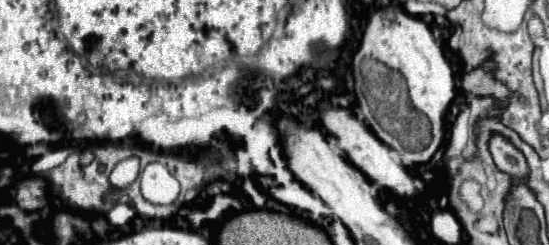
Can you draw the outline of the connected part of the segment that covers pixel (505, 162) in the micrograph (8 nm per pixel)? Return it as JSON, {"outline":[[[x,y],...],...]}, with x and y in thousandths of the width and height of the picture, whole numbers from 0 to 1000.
{"outline":[[[896,559],[893,624],[911,698],[922,698],[925,714],[958,714],[958,649],[951,649],[951,624],[918,559]]]}

